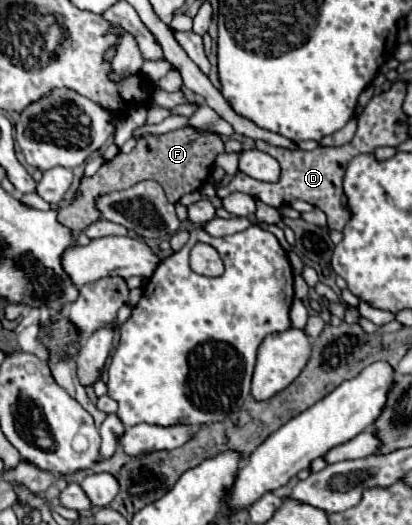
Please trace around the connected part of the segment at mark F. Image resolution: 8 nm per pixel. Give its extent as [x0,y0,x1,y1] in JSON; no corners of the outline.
[58,126,224,232]

